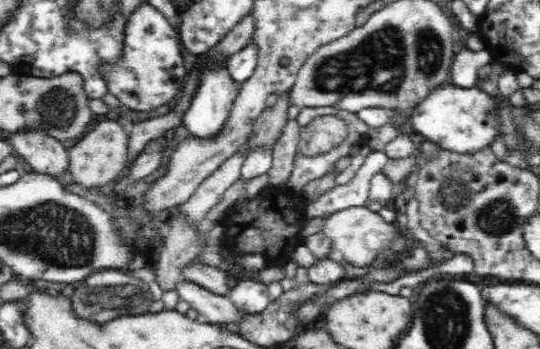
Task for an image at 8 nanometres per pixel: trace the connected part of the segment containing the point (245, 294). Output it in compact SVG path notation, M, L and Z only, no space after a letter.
M254 280L233 283L229 298L244 314L259 314L271 302L267 285Z

